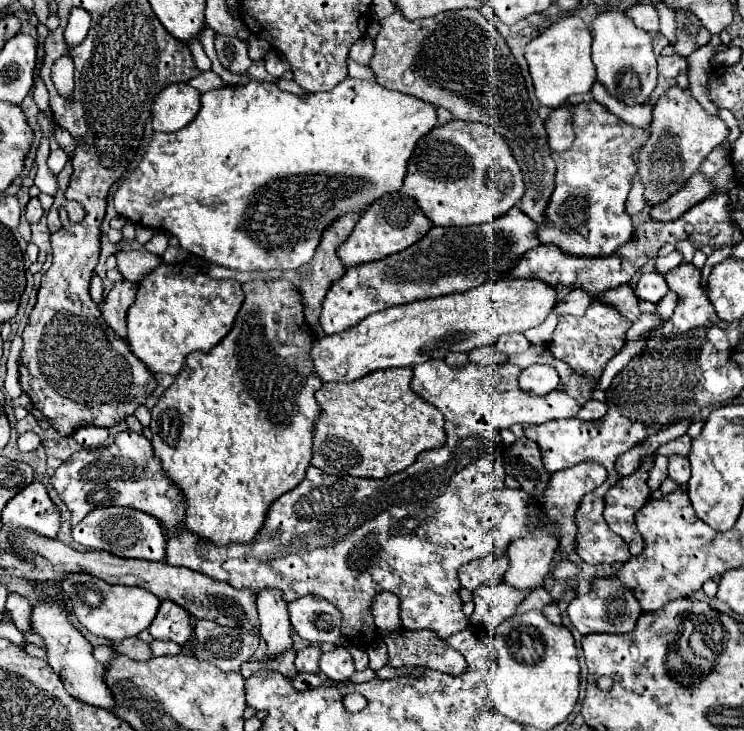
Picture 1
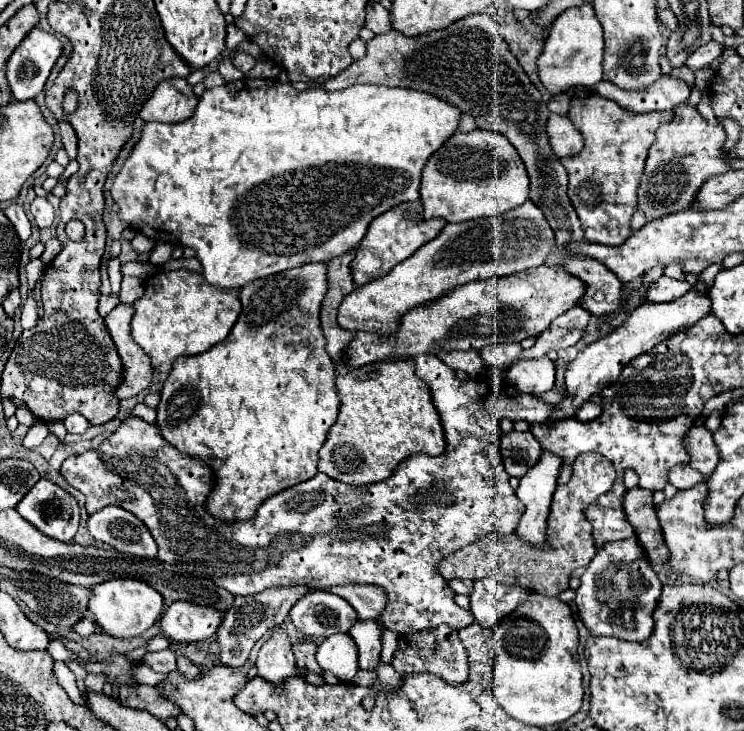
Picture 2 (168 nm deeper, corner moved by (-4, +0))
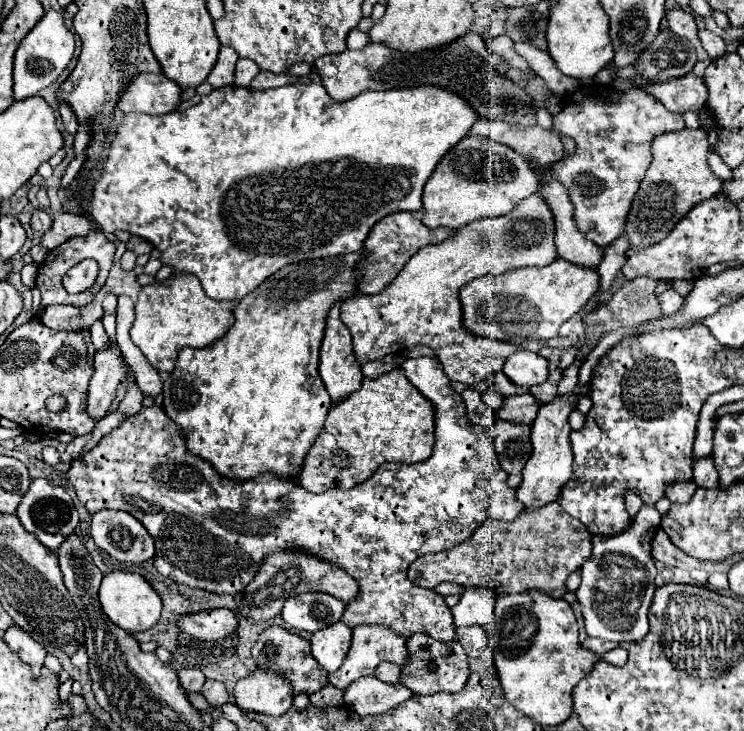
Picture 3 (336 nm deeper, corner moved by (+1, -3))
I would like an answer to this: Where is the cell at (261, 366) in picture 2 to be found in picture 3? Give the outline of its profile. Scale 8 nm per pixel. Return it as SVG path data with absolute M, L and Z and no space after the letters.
M353 251L347 255L335 255L335 257L327 257L327 259L313 259L307 263L293 263L291 267L283 267L283 271L277 271L275 275L271 275L271 279L267 279L267 283L263 283L263 287L259 287L259 291L253 291L251 295L247 295L247 299L241 299L235 307L235 323L233 327L217 341L213 341L209 347L203 349L181 349L179 359L177 359L177 367L175 371L169 375L169 379L163 385L163 409L167 411L167 415L183 429L183 435L187 439L187 449L191 453L195 453L197 457L209 461L221 475L227 477L237 477L237 479L253 479L259 473L267 473L273 471L279 477L297 477L303 469L303 461L307 451L311 449L309 445L313 443L315 435L319 435L319 427L323 427L323 419L327 415L327 411L331 409L331 399L329 393L317 373L317 365L319 365L319 347L325 335L325 319L327 313L331 311L331 307L337 301L345 301L349 297L353 297L357 293L357 265L359 261L365 259L363 251Z

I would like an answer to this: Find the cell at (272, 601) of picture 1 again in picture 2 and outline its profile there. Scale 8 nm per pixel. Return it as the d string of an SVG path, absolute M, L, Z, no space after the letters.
M276 628L270 640L264 642L256 658L256 668L258 668L258 676L262 676L264 680L276 686L280 686L288 676L296 676L292 642L286 630Z

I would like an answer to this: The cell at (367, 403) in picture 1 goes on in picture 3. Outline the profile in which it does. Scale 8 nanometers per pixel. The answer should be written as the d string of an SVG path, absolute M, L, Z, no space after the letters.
M393 369L377 379L363 379L363 385L357 393L349 395L345 401L329 409L327 419L319 431L319 437L311 445L311 451L305 457L305 467L301 471L301 487L311 493L323 493L333 487L351 489L365 479L369 479L375 469L385 463L419 463L431 457L435 443L435 409L433 403L421 395L405 377L401 369Z

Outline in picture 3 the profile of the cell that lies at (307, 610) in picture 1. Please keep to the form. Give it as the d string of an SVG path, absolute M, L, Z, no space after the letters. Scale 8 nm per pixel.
M311 591L289 597L287 603L283 603L281 617L289 627L297 631L315 633L323 627L329 627L331 623L337 623L343 615L343 609L345 603L341 603L337 597L321 591Z

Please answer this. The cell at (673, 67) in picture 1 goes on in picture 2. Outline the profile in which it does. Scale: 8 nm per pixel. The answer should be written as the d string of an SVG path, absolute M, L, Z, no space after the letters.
M708 42L708 44L700 46L696 52L692 52L692 54L688 56L688 60L686 60L684 66L690 68L692 72L696 72L696 70L700 70L700 68L710 66L720 54L722 54L722 46L716 44L716 42Z

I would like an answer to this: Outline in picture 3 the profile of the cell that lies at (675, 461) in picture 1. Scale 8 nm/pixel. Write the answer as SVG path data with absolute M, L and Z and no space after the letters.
M685 481L685 483L675 483L675 485L667 487L665 495L671 503L689 503L695 489L697 489L697 485L693 481Z

